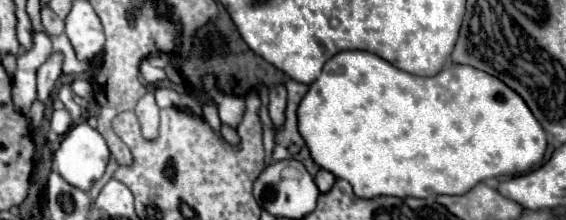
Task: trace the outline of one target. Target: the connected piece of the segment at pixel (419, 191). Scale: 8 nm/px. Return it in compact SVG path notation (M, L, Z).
M340 51L332 59L326 61L320 77L308 87L308 93L300 101L296 115L298 115L298 131L300 131L302 139L306 141L306 147L310 149L310 157L314 159L314 163L320 169L330 171L334 177L348 181L354 189L354 195L362 197L362 199L464 195L476 183L480 183L484 179L526 173L534 165L540 165L540 161L544 159L544 153L546 153L546 133L540 127L540 123L536 123L536 117L528 111L524 99L520 99L520 95L516 95L516 91L512 91L510 87L504 87L504 83L500 83L500 79L492 79L492 75L488 75L484 71L476 71L474 67L468 67L468 65L450 65L434 77L418 77L418 75L410 75L406 71L396 69L382 57L368 53L368 51Z

